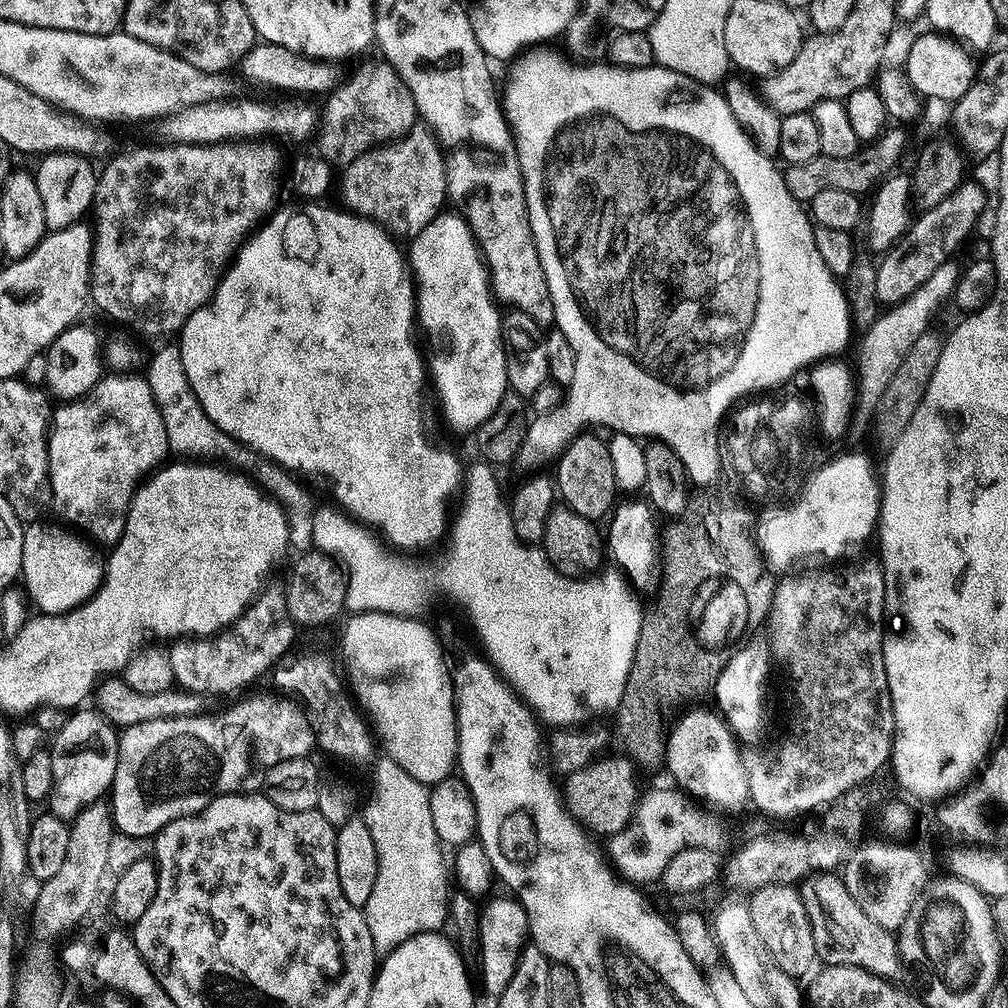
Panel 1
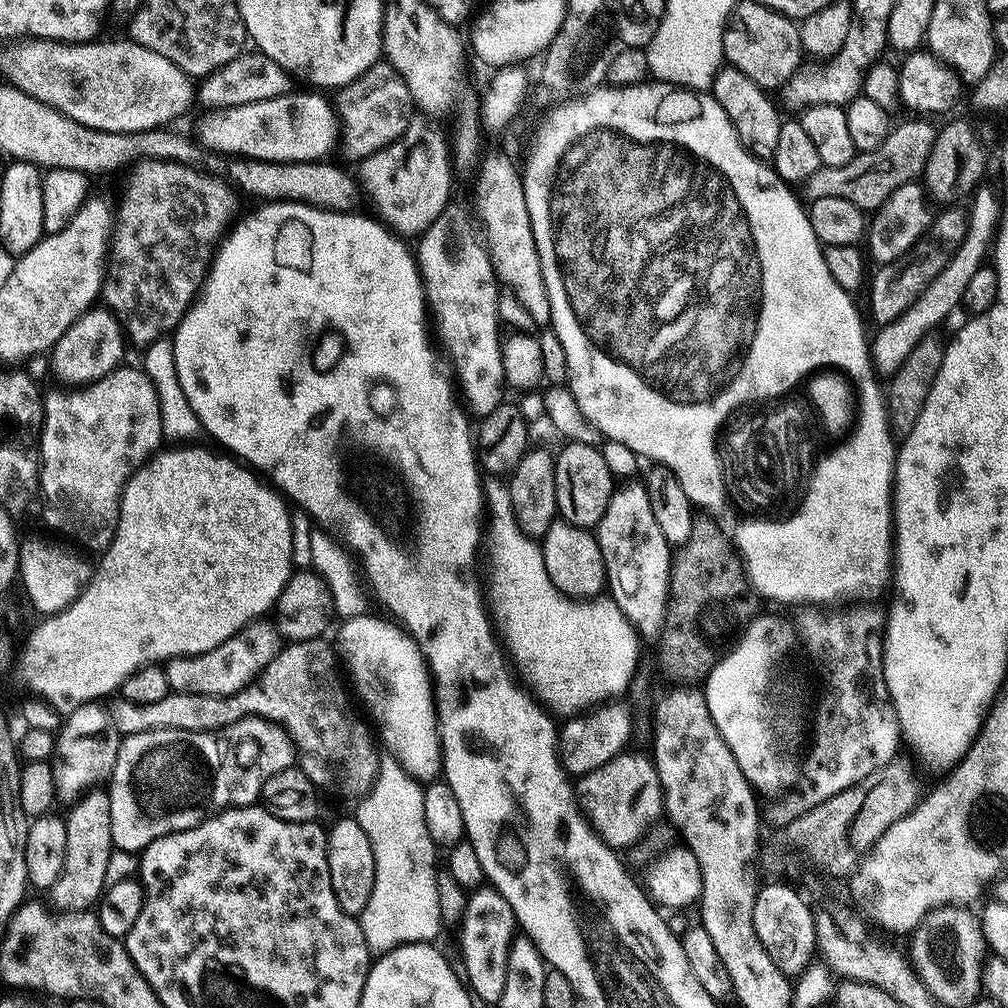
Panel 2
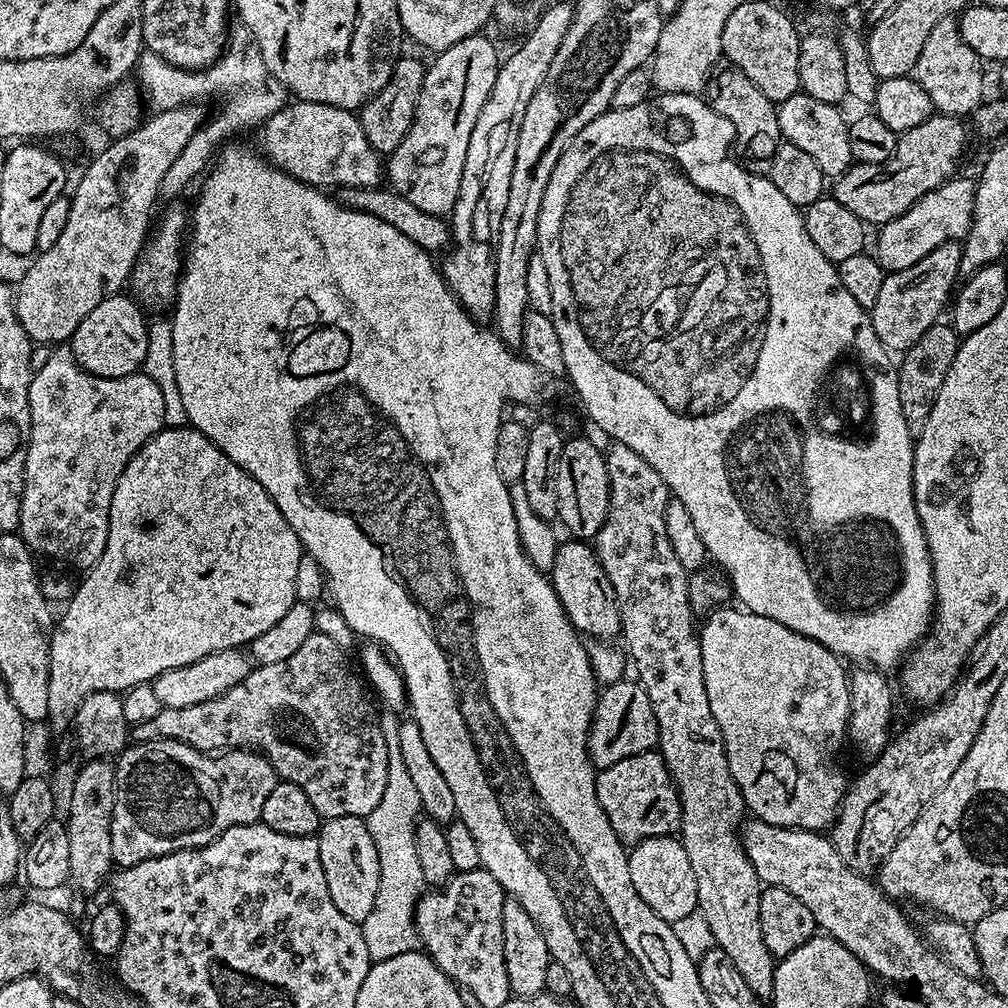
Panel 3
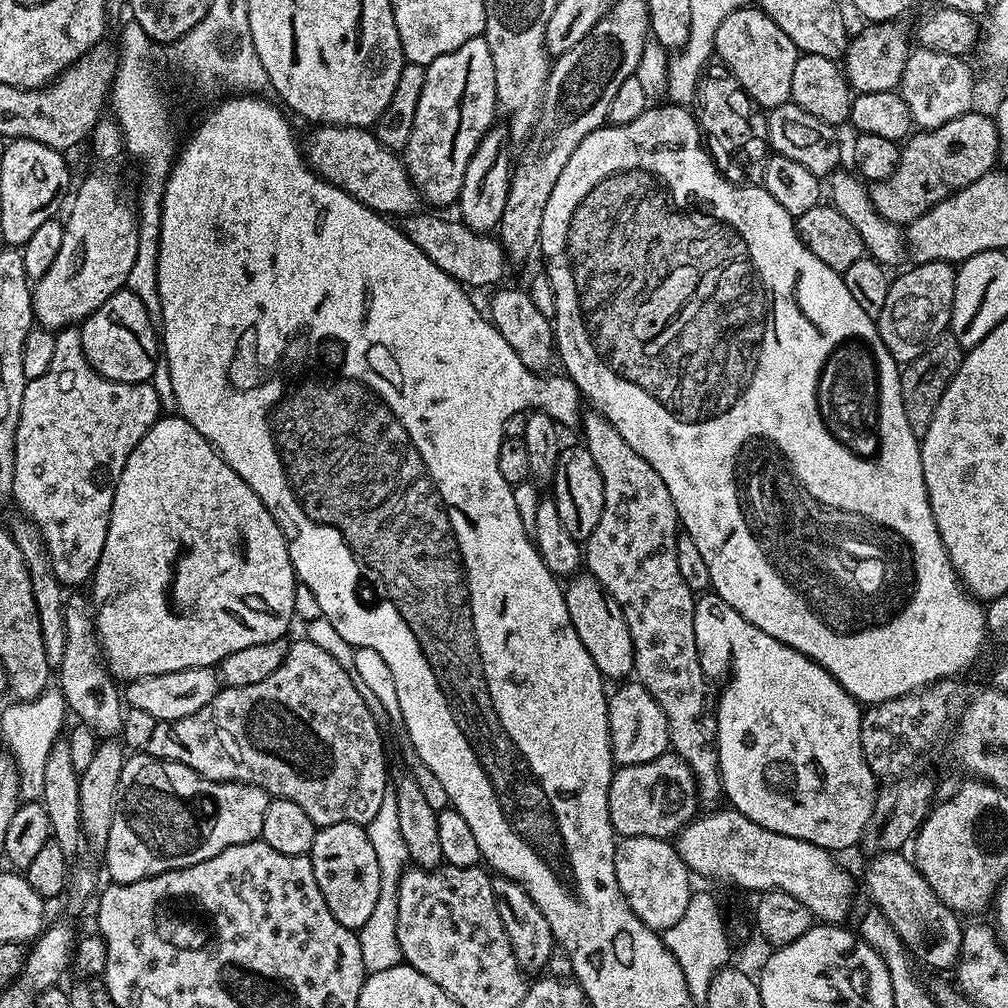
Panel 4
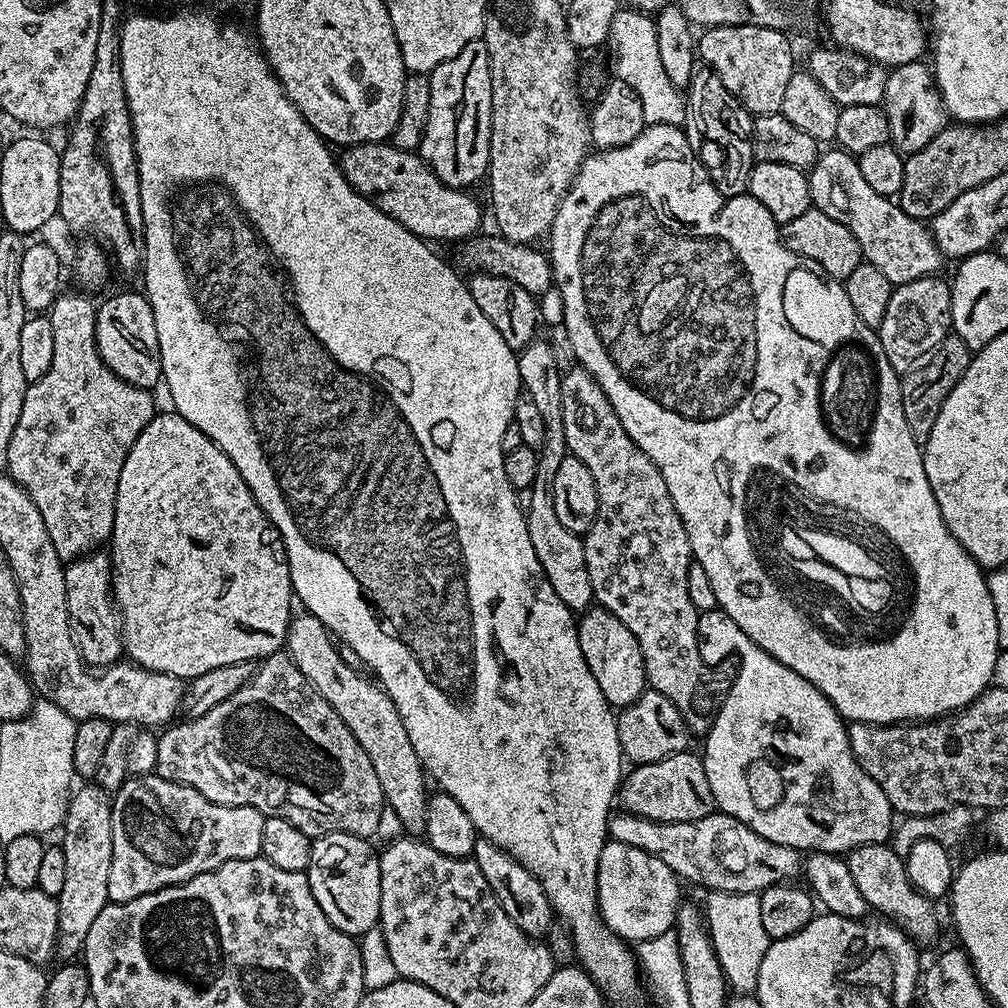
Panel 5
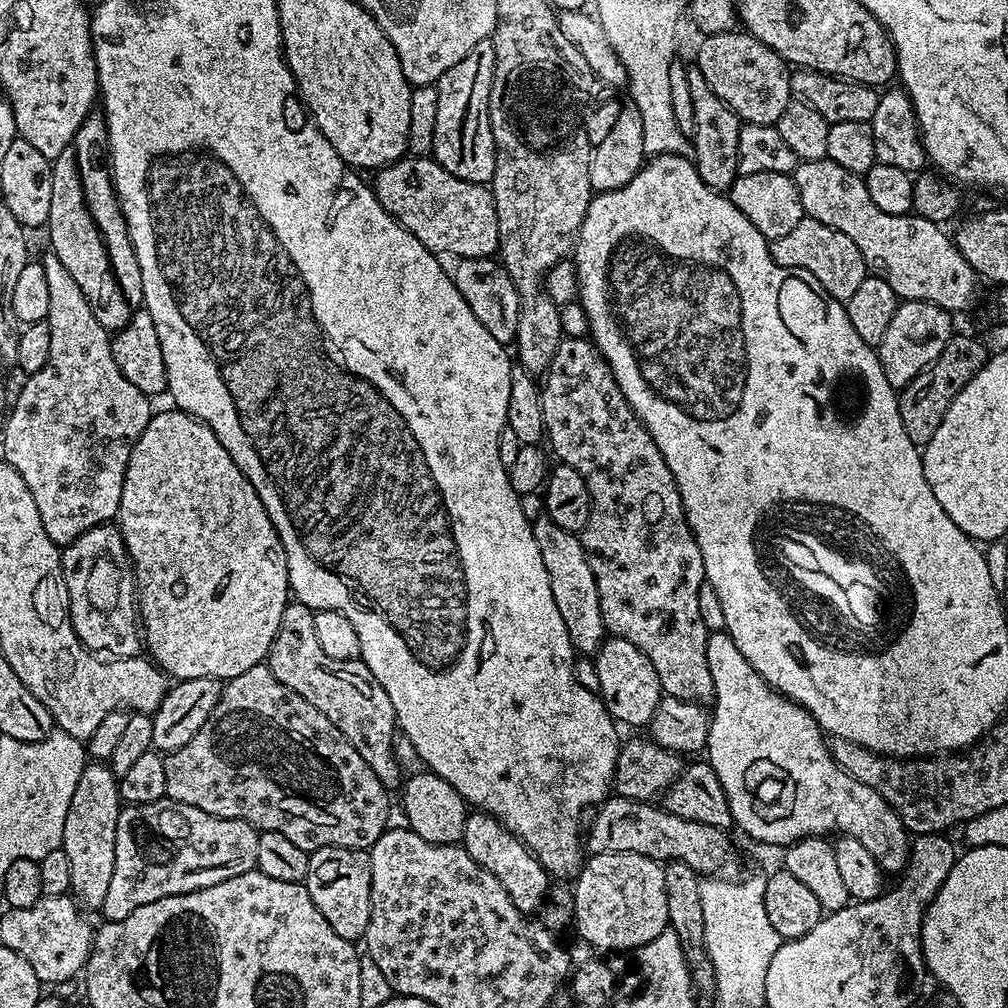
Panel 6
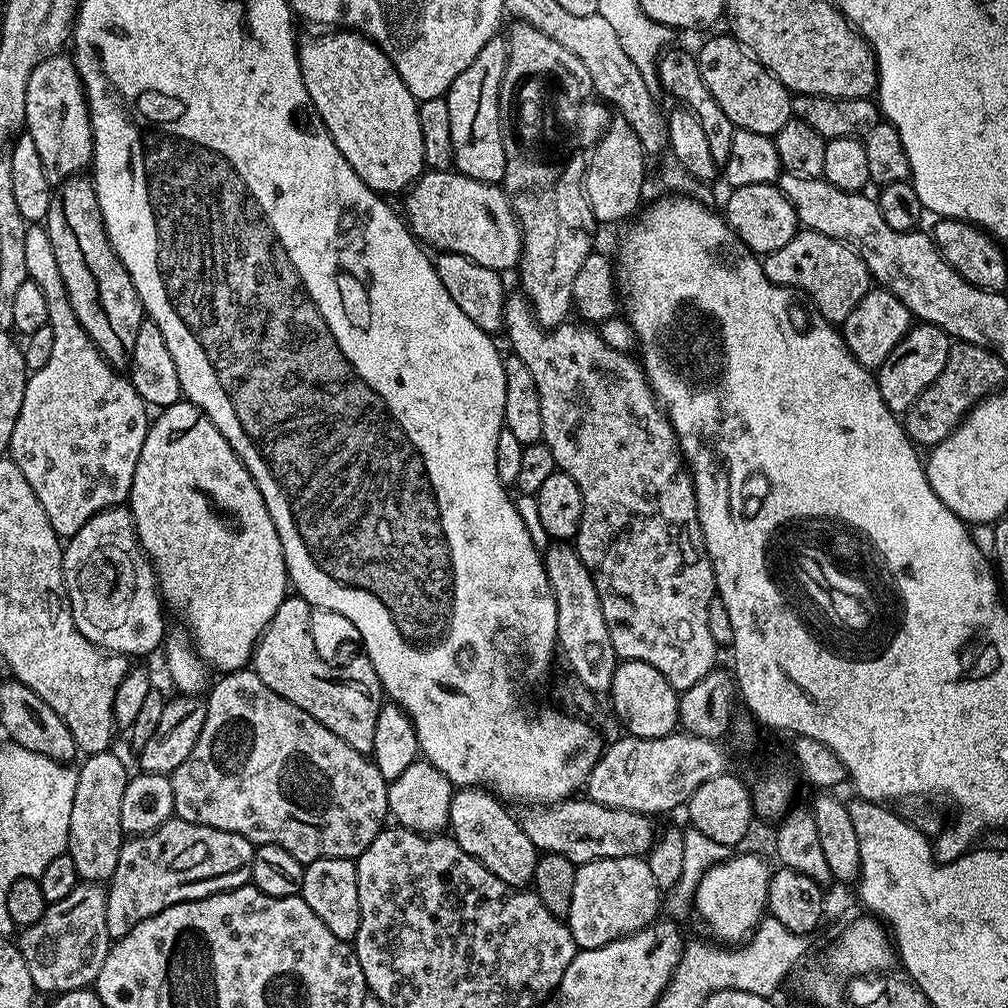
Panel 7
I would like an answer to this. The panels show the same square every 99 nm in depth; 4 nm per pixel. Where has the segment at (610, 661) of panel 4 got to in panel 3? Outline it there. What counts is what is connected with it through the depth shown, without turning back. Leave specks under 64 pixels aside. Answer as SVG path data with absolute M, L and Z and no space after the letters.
M568 538L565 541L565 544L564 541L557 543L556 553L550 561L550 568L552 568L550 579L552 589L558 594L558 602L562 602L562 610L566 614L566 618L577 633L583 634L585 637L592 636L588 638L595 638L600 642L611 641L613 639L611 636L619 637L621 635L620 611L614 594L614 586L606 574L606 570L602 570L600 559L596 557L595 547L591 543L575 538Z

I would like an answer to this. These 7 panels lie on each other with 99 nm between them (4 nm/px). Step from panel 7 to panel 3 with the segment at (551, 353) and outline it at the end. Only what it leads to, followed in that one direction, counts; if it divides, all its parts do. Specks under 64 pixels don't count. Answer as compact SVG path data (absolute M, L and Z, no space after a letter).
M613 443L606 453L606 459L612 489L608 517L594 538L596 557L600 559L602 570L606 570L614 586L620 611L622 641L625 644L623 647L631 667L632 664L636 667L635 679L646 690L650 706L654 706L654 718L658 722L658 751L680 795L678 839L684 845L686 858L690 858L690 866L694 866L698 911L710 926L715 947L726 950L746 986L750 986L756 996L768 998L772 995L777 961L770 950L766 950L766 942L762 942L762 922L758 922L762 885L754 866L750 866L750 858L746 858L744 853L740 833L746 816L744 799L738 790L738 782L734 782L730 774L722 730L710 710L710 698L706 694L700 638L697 625L692 625L694 613L688 601L689 573L685 572L682 562L678 562L670 547L670 538L666 538L664 511L670 493L658 470L654 470L646 458L630 450L630 446Z

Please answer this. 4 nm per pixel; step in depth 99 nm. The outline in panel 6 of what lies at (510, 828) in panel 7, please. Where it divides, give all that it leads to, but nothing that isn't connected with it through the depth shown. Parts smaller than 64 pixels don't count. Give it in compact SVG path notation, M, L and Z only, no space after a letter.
M469 811L462 846L466 854L470 854L470 858L474 858L478 866L482 866L482 870L490 870L490 874L494 874L494 878L502 882L502 890L510 894L510 902L514 902L518 910L526 914L536 914L544 907L550 883L547 870L538 862L535 854L489 812Z

